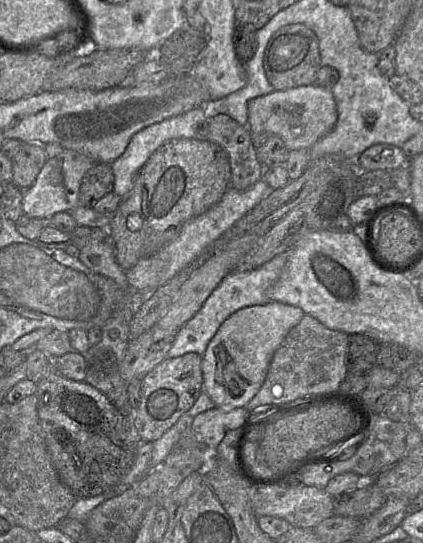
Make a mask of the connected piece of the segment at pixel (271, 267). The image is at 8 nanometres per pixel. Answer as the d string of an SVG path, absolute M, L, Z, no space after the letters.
M286 250L253 270L230 272L212 291L200 310L174 336L167 358L175 358L186 353L196 353L202 356L221 324L231 314L244 307L269 302L267 290L279 279L287 259L288 251Z

